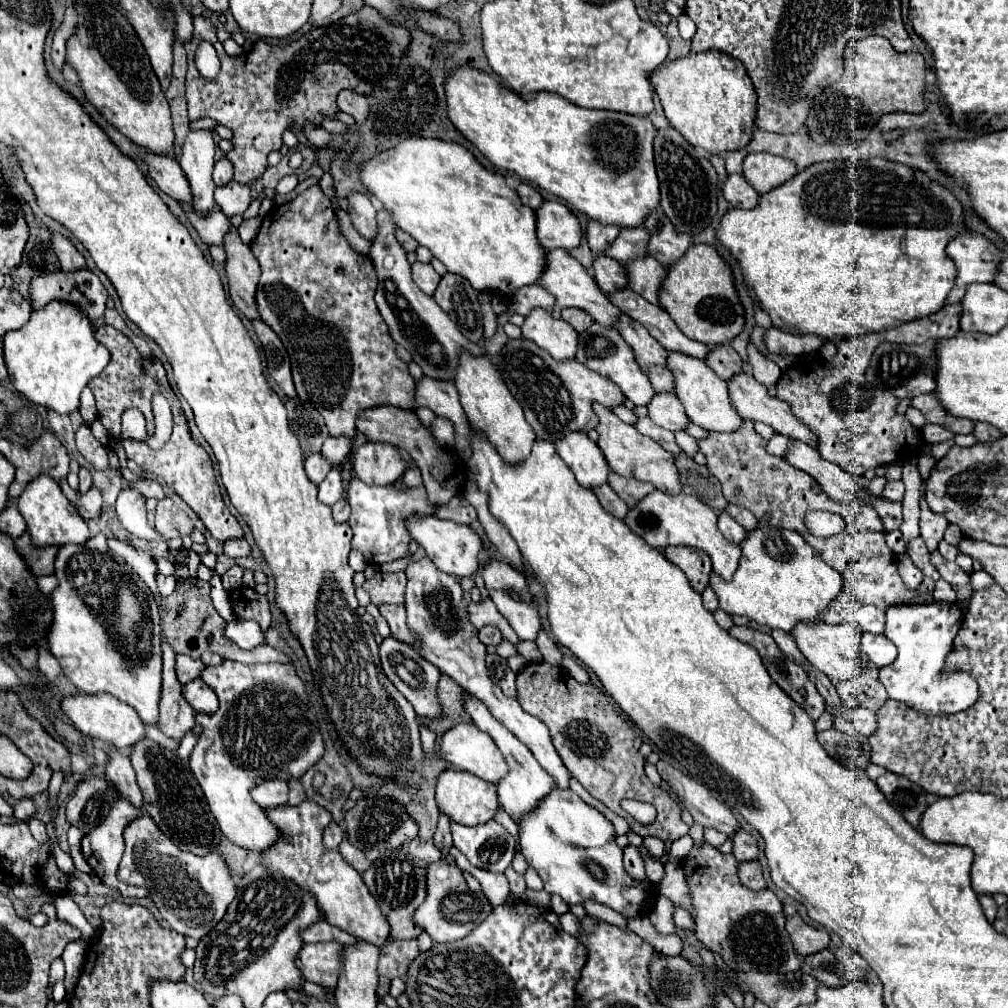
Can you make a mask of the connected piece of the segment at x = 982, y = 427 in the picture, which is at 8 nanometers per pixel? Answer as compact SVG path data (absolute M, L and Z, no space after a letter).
M977 422L975 424L975 438L979 440L979 442L989 442L989 440L997 440L997 438L1001 438L1003 434L1001 434L1001 430L997 430L995 426L989 426L989 424L985 424L985 422Z

